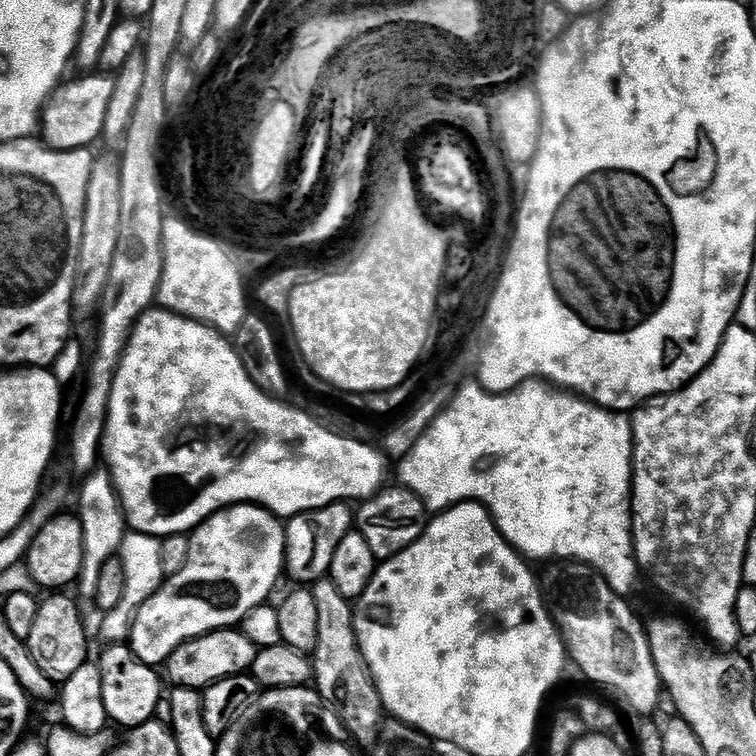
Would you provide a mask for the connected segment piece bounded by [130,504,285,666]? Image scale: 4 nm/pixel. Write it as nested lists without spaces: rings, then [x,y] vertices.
[[[233,504],[232,507],[223,508],[221,512],[216,512],[209,520],[197,526],[190,536],[190,558],[186,562],[186,566],[182,566],[182,570],[178,570],[178,574],[167,577],[164,583],[161,584],[160,589],[138,610],[138,614],[132,623],[132,634],[130,637],[132,653],[142,662],[153,666],[164,666],[167,665],[170,654],[174,654],[174,650],[178,650],[178,646],[182,646],[199,636],[204,636],[208,632],[218,632],[222,628],[236,628],[243,625],[246,614],[250,614],[250,610],[254,610],[259,604],[265,603],[269,599],[268,595],[275,590],[276,583],[280,580],[280,572],[282,576],[282,573],[285,571],[284,529],[285,525],[277,517],[273,516],[268,509],[254,504]]]

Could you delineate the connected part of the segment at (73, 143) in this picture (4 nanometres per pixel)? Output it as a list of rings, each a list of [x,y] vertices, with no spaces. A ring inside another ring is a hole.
[[[86,74],[74,82],[67,81],[56,89],[52,99],[41,112],[41,133],[43,141],[56,151],[72,151],[89,147],[94,140],[105,131],[105,118],[109,104],[113,100],[113,86],[115,81],[104,74]]]

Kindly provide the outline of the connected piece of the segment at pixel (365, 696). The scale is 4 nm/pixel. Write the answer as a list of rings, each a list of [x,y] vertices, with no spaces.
[[[331,578],[316,581],[311,585],[310,591],[314,594],[314,602],[318,609],[318,646],[310,656],[314,687],[320,693],[321,698],[328,701],[340,713],[340,719],[344,721],[349,737],[357,745],[375,745],[380,734],[380,725],[386,719],[386,709],[384,703],[380,701],[380,691],[376,680],[373,678],[371,670],[368,669],[368,663],[360,649],[360,639],[356,636],[356,613],[353,601],[347,600],[338,591],[338,586],[334,586]]]

